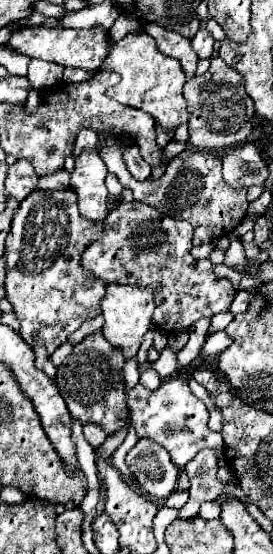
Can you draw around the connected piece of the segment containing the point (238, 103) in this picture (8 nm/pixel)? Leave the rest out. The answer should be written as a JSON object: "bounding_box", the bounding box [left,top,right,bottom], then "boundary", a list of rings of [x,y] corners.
{"bounding_box":[184,57,254,151],"boundary":[[[218,57],[212,59],[212,65],[204,75],[186,81],[184,97],[190,113],[188,143],[200,151],[222,151],[226,147],[242,145],[254,129],[254,101],[244,91],[244,79]]]}

